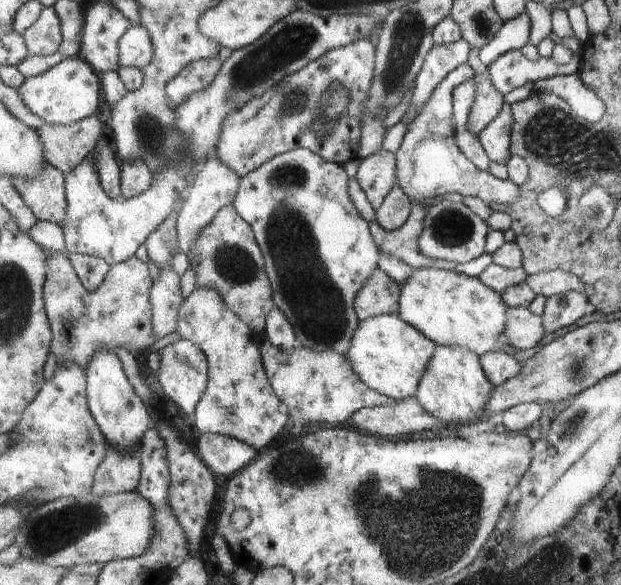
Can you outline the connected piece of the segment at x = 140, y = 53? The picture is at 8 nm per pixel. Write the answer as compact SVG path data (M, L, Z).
M134 24L119 43L120 66L144 68L154 58L154 44L148 30L142 24Z

